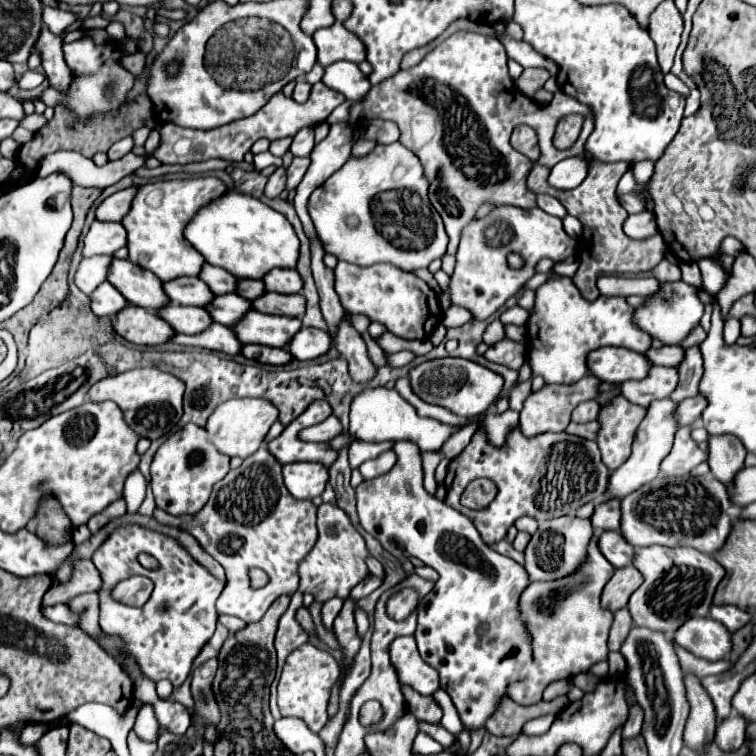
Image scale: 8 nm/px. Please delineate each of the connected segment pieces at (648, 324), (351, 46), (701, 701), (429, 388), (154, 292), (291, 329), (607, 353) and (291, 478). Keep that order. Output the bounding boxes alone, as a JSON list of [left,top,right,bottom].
[[632,280,704,346],[312,22,366,66],[684,674,716,750],[410,356,504,418],[108,258,170,310],[234,310,302,348],[588,348,650,384],[282,462,328,500]]

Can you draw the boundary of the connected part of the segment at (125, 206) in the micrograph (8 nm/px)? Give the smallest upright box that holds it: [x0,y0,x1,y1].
[96,186,138,222]

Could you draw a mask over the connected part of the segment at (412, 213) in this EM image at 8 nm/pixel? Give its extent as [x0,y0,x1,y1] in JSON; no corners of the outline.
[308,142,448,272]

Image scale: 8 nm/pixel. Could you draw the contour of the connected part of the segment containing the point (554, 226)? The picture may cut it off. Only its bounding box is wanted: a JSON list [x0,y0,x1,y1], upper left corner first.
[450,206,576,320]

